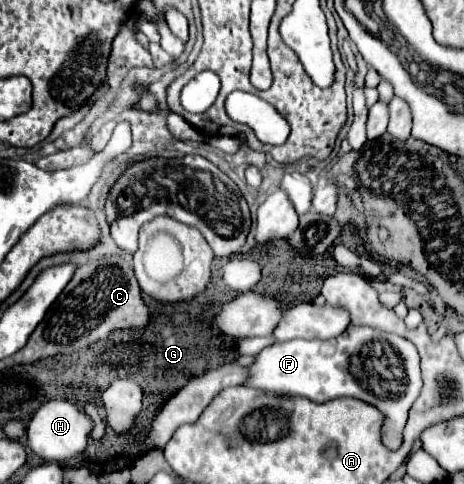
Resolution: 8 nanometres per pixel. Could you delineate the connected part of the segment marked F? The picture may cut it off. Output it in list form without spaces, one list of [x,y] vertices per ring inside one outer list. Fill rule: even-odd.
[[[348,326],[344,334],[332,340],[288,340],[288,342],[274,342],[266,346],[256,360],[248,366],[248,378],[244,386],[270,392],[270,394],[290,394],[290,396],[304,396],[310,398],[312,402],[328,402],[334,398],[342,396],[352,396],[360,398],[364,402],[370,402],[372,406],[380,408],[386,414],[386,424],[384,424],[384,434],[382,440],[390,448],[400,446],[400,432],[402,426],[406,424],[408,410],[412,402],[418,398],[420,388],[422,388],[422,378],[420,378],[420,366],[418,366],[418,350],[412,342],[380,332],[374,328],[358,328],[358,326]]]

